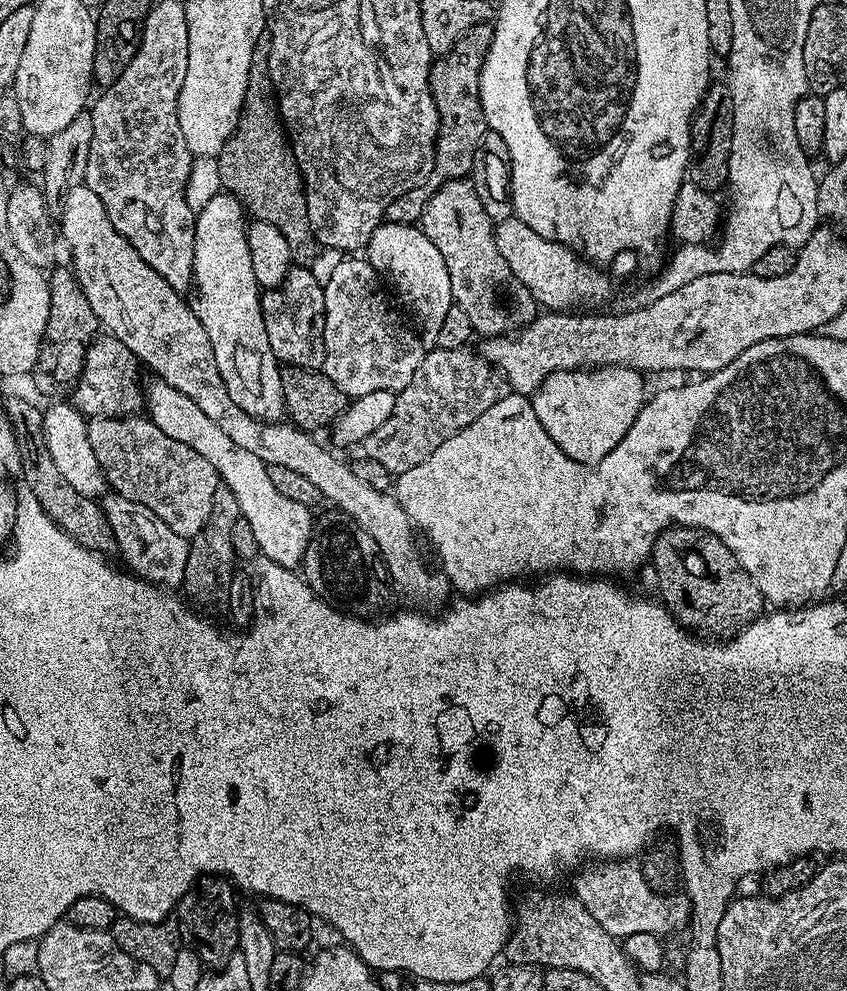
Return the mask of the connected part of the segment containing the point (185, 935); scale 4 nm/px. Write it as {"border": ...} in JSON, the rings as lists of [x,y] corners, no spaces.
{"border":[[[201,876],[190,890],[186,890],[184,897],[176,903],[174,919],[178,926],[181,945],[189,948],[205,969],[219,970],[224,968],[226,962],[230,962],[230,958],[237,955],[240,943],[238,942],[238,907],[236,908],[235,894],[237,895],[233,885],[225,877]]]}

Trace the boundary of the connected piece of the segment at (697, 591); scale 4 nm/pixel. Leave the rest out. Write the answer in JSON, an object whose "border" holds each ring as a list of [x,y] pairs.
{"border":[[[673,526],[667,528],[665,532],[659,532],[656,541],[652,543],[652,554],[650,557],[650,568],[656,571],[656,588],[660,591],[659,599],[665,608],[672,613],[672,616],[679,622],[680,627],[701,637],[701,638],[731,638],[736,635],[740,629],[747,626],[757,616],[765,611],[766,601],[764,595],[758,590],[758,586],[754,582],[754,578],[750,578],[750,574],[746,574],[746,570],[742,570],[742,566],[738,562],[738,558],[734,554],[730,554],[730,550],[721,542],[714,534],[710,534],[701,528],[682,528]]]}

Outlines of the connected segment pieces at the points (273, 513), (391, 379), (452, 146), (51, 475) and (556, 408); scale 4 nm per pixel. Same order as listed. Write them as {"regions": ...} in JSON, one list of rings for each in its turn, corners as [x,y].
{"regions":[[[[159,378],[153,381],[146,388],[146,412],[154,426],[158,426],[162,434],[174,438],[174,442],[182,442],[198,450],[198,454],[214,466],[217,477],[232,491],[234,498],[238,498],[241,517],[250,522],[250,530],[254,530],[254,538],[258,538],[259,555],[273,559],[278,566],[295,569],[303,561],[314,527],[310,509],[302,506],[302,502],[290,502],[290,498],[278,494],[258,454],[250,454],[250,450],[242,450],[242,446],[230,442],[226,433],[215,422],[210,422],[210,418],[206,418],[190,398],[186,398],[186,394],[174,390],[174,386]]],[[[342,258],[324,286],[324,367],[325,376],[342,390],[345,396],[355,398],[374,394],[374,390],[400,392],[412,381],[422,362],[426,348],[421,337],[404,325],[404,320],[392,309],[390,301],[380,289],[381,277],[376,275],[367,259]]],[[[491,23],[479,24],[454,44],[445,56],[433,59],[430,70],[430,90],[434,106],[440,115],[440,129],[436,135],[436,157],[432,173],[426,178],[423,187],[434,193],[446,182],[463,180],[474,166],[474,150],[482,142],[486,125],[480,101],[480,75],[486,54],[492,41]]],[[[20,396],[10,397],[2,405],[2,411],[8,416],[18,442],[18,450],[21,451],[20,476],[33,490],[35,503],[67,536],[74,538],[74,542],[86,546],[86,550],[101,554],[115,553],[116,539],[110,524],[106,522],[103,507],[93,497],[78,494],[78,490],[74,490],[74,486],[62,478],[58,466],[54,466],[54,458],[50,458],[50,450],[46,450],[45,446],[43,411]]],[[[593,368],[591,370],[577,370],[575,372],[555,372],[544,379],[542,386],[538,386],[538,390],[532,393],[530,399],[534,406],[534,414],[538,414],[538,422],[542,422],[546,434],[550,434],[550,438],[554,438],[554,442],[567,456],[587,466],[597,464],[599,460],[606,458],[606,454],[610,454],[610,450],[614,450],[614,446],[618,446],[618,442],[622,442],[622,438],[626,438],[626,430],[630,430],[630,426],[634,426],[634,418],[638,418],[640,407],[642,407],[646,399],[644,380],[645,377],[637,372],[635,368]]]]}

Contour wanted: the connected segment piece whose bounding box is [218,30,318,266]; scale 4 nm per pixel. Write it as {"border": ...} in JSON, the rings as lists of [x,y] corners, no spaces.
{"border":[[[267,30],[258,34],[258,42],[250,58],[250,74],[240,117],[218,157],[221,182],[223,191],[231,192],[244,205],[249,217],[270,222],[270,226],[282,233],[297,265],[308,266],[318,255],[318,245],[316,235],[310,230],[304,180],[300,177],[292,145],[288,143],[288,133],[280,118],[280,105],[276,103],[276,87],[270,78],[268,59],[271,45],[272,36]]]}

